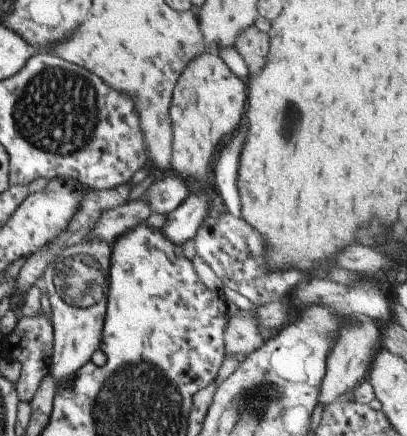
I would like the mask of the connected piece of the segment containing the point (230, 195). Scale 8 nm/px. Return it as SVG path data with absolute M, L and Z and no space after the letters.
M241 128L237 134L234 132L229 143L218 152L215 164L212 164L214 187L222 191L228 213L237 219L243 219L236 182L238 175L237 160L239 160L239 150L241 150L241 144L245 140L245 134L247 134L245 128Z

